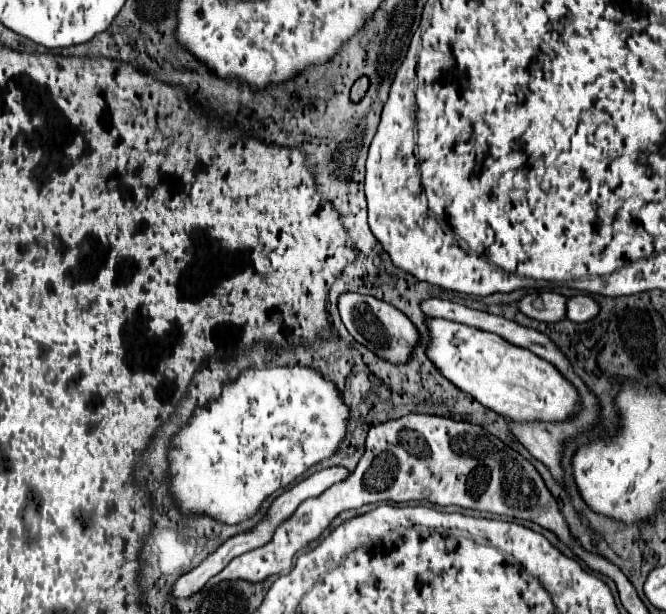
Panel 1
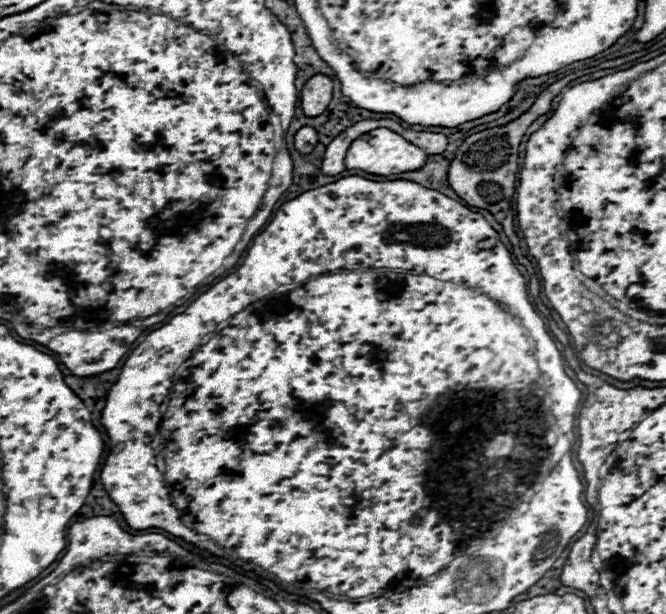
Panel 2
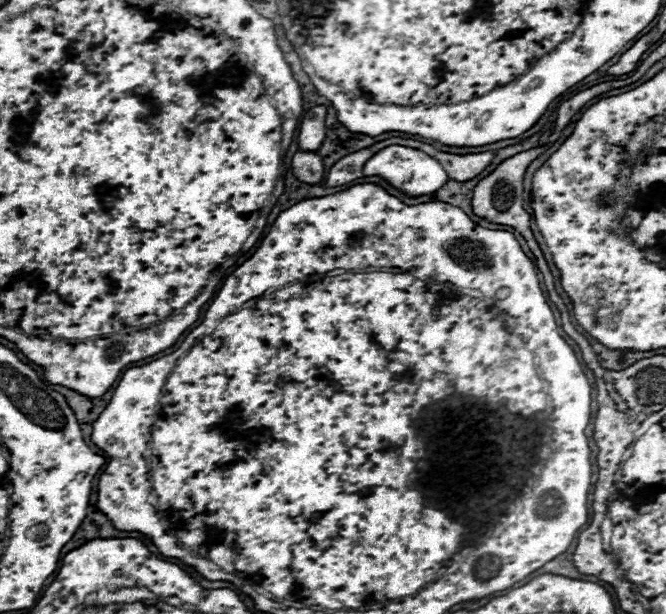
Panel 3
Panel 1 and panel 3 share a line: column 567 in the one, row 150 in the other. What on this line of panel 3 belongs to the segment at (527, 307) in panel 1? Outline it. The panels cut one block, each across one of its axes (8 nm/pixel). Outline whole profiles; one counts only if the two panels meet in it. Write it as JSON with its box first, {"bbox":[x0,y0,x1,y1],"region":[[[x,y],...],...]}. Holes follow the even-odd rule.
{"bbox":[292,150,324,184],"region":[[[298,150],[292,156],[292,172],[298,180],[308,184],[318,184],[324,176],[322,156],[318,152],[302,152]]]}

